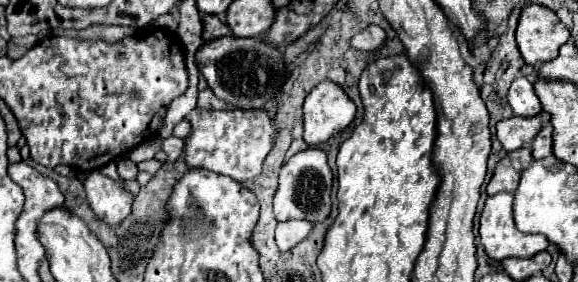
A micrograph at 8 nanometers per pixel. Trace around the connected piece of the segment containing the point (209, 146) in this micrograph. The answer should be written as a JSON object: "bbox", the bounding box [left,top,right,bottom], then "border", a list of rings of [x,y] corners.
{"bbox":[185,108,275,182],"border":[[[195,108],[187,116],[193,124],[191,134],[185,138],[187,164],[191,168],[205,168],[229,176],[237,182],[255,178],[261,172],[263,160],[275,142],[275,128],[267,112],[235,110],[235,112],[209,112]]]}

